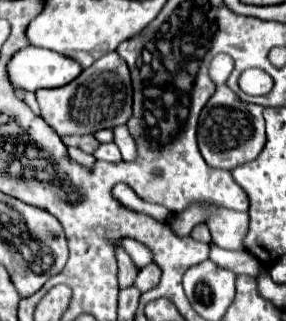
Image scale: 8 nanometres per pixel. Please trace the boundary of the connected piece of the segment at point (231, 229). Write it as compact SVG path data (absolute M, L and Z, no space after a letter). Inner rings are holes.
M188 207L186 213L174 215L170 227L178 237L190 237L192 227L206 223L212 233L212 241L228 251L244 251L244 237L248 233L248 213L226 211L218 207Z

